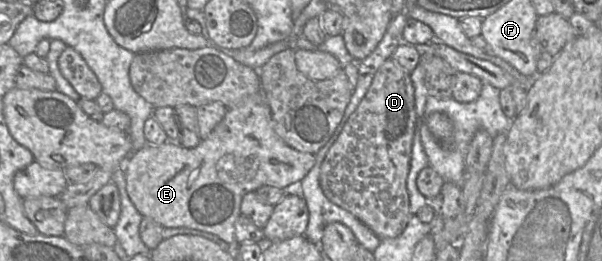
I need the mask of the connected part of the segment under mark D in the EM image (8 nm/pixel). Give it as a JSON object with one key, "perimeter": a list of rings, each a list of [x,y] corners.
{"perimeter":[[[388,58],[377,70],[366,95],[347,120],[321,165],[319,181],[324,195],[332,203],[354,215],[380,240],[399,236],[411,218],[407,177],[419,121],[422,120],[416,111],[411,75],[392,58]]]}

